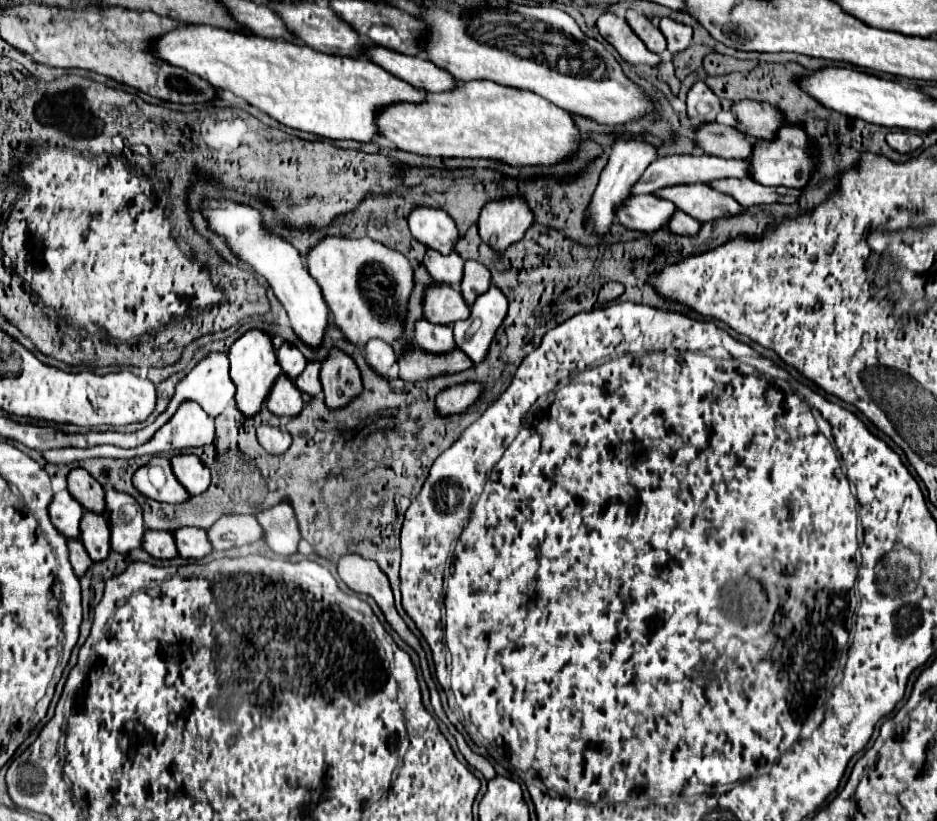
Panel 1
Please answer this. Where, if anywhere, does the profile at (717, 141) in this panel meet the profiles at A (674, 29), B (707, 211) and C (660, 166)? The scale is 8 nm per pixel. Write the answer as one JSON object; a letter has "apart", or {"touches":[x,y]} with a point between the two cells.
{"A":"apart","B":"apart","C":{"touches":[723,157]}}

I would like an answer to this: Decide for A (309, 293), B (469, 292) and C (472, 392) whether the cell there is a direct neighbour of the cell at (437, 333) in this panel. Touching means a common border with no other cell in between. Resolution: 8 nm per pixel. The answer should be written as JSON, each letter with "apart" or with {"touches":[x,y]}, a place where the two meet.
{"A":"apart","B":"apart","C":"apart"}

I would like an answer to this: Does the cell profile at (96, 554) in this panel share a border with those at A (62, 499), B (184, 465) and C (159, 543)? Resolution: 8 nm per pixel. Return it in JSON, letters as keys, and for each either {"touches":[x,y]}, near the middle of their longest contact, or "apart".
{"A":{"touches":[80,525]},"B":"apart","C":"apart"}

